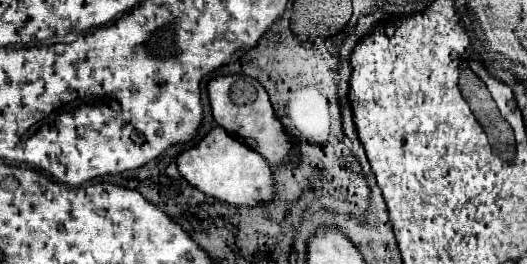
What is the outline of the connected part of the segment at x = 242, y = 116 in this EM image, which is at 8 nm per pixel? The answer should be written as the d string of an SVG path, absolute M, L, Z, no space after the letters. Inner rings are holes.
M226 74L226 76L216 76L208 82L208 100L210 100L210 108L212 108L212 116L216 120L216 124L220 124L228 134L240 136L240 140L250 146L252 150L258 150L270 164L290 164L290 162L298 162L298 158L292 152L292 144L290 138L286 136L282 124L278 122L278 118L274 116L272 104L268 100L268 94L264 90L264 86L250 78L250 76L242 76L242 74ZM244 78L244 104L236 104L230 96L230 88L234 82Z

